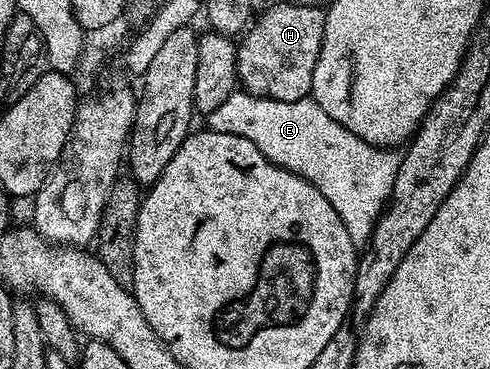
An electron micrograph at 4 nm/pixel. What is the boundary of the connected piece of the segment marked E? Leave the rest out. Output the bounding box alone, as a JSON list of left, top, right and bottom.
[205,91,400,247]

